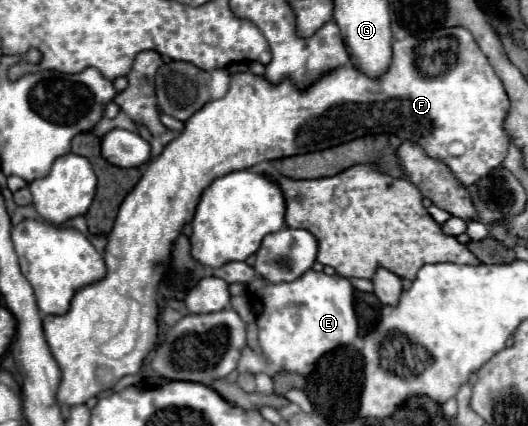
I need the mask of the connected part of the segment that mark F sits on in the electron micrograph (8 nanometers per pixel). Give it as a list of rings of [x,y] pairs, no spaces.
[[[442,28],[438,32],[432,34],[432,38],[426,38],[426,40],[420,40],[416,36],[406,36],[402,40],[394,40],[392,44],[392,50],[394,50],[394,56],[392,56],[392,64],[390,68],[376,76],[376,78],[370,78],[366,76],[362,70],[358,70],[356,66],[338,66],[334,70],[328,70],[326,74],[322,74],[318,80],[314,80],[308,88],[298,88],[298,84],[294,84],[290,78],[284,78],[282,82],[278,84],[272,84],[268,82],[264,76],[254,76],[250,72],[240,72],[240,74],[232,74],[232,82],[230,82],[230,90],[226,96],[218,98],[218,100],[212,100],[208,104],[204,104],[194,116],[190,116],[190,120],[186,120],[184,124],[184,130],[180,132],[178,138],[174,138],[172,142],[166,144],[166,148],[162,150],[160,156],[156,156],[148,166],[146,166],[146,172],[142,174],[140,182],[134,186],[134,190],[124,198],[124,202],[120,204],[120,212],[114,220],[114,226],[108,234],[108,246],[106,246],[106,252],[104,252],[104,260],[106,260],[106,276],[98,282],[92,282],[88,286],[82,286],[72,302],[70,302],[70,310],[62,316],[44,316],[44,334],[46,334],[46,342],[50,346],[50,352],[52,356],[56,358],[60,370],[62,370],[62,382],[60,382],[60,388],[58,388],[58,402],[62,404],[68,404],[68,406],[74,406],[74,404],[84,404],[88,398],[104,392],[104,390],[110,390],[114,388],[120,378],[124,378],[126,374],[138,374],[138,370],[142,368],[142,362],[144,358],[148,356],[148,352],[156,346],[156,338],[158,338],[158,304],[156,304],[156,294],[158,294],[158,284],[166,272],[166,264],[170,264],[170,256],[172,256],[172,248],[174,248],[174,242],[176,238],[182,234],[182,228],[186,224],[192,222],[194,218],[194,210],[196,210],[196,204],[200,200],[200,194],[204,192],[204,188],[218,176],[224,176],[226,172],[234,172],[234,170],[244,170],[244,168],[252,168],[260,162],[270,162],[270,160],[278,160],[278,158],[286,158],[286,156],[296,156],[296,154],[308,154],[308,152],[316,152],[316,150],[326,150],[326,148],[332,148],[332,146],[338,146],[338,144],[344,144],[344,142],[350,142],[350,140],[356,140],[356,138],[362,138],[362,136],[368,136],[368,134],[392,134],[396,132],[398,136],[402,138],[410,138],[414,142],[418,142],[428,156],[436,158],[436,160],[442,160],[444,164],[450,166],[450,170],[454,172],[454,176],[458,180],[462,180],[466,186],[474,184],[478,178],[486,176],[490,170],[498,168],[506,154],[508,154],[508,146],[510,146],[510,136],[508,132],[504,130],[504,120],[508,116],[508,110],[510,110],[510,100],[506,96],[506,90],[502,86],[502,82],[498,80],[496,72],[490,68],[486,56],[480,52],[480,48],[474,44],[474,38],[470,36],[468,30],[464,28]]]

